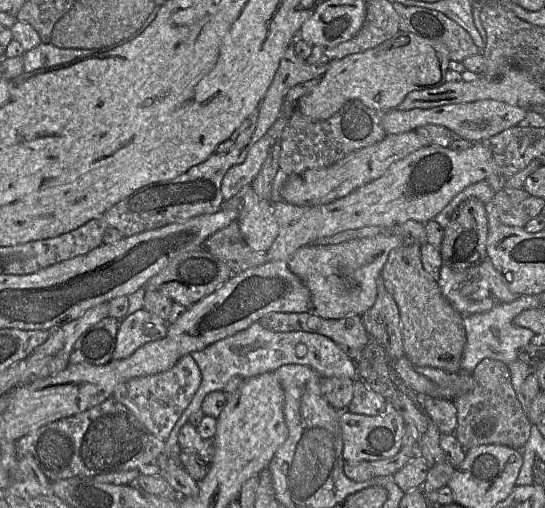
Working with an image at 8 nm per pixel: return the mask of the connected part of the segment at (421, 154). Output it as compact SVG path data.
M473 143L465 151L425 146L400 159L374 181L348 195L318 206L296 206L285 201L274 203L278 236L266 252L269 261L284 260L300 247L317 239L367 226L393 227L408 220L426 223L471 184L497 174L492 152L484 143Z

